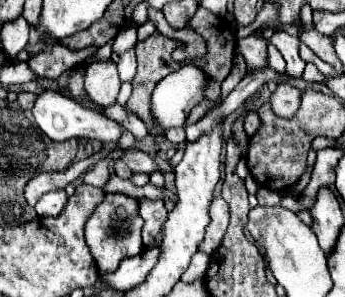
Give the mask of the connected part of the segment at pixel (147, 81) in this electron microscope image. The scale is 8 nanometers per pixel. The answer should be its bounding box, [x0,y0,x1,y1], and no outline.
[125,31,181,135]

